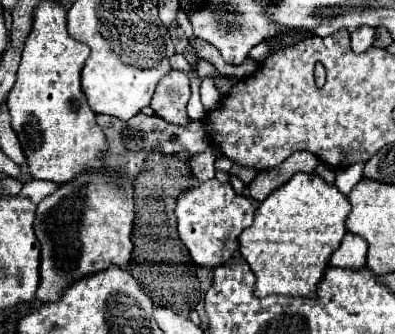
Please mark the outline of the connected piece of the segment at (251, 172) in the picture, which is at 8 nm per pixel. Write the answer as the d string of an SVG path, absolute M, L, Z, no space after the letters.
M236 164L228 173L229 175L237 176L239 180L243 180L245 184L249 184L249 182L251 182L251 180L257 176L257 170L255 170L255 168L242 167Z

